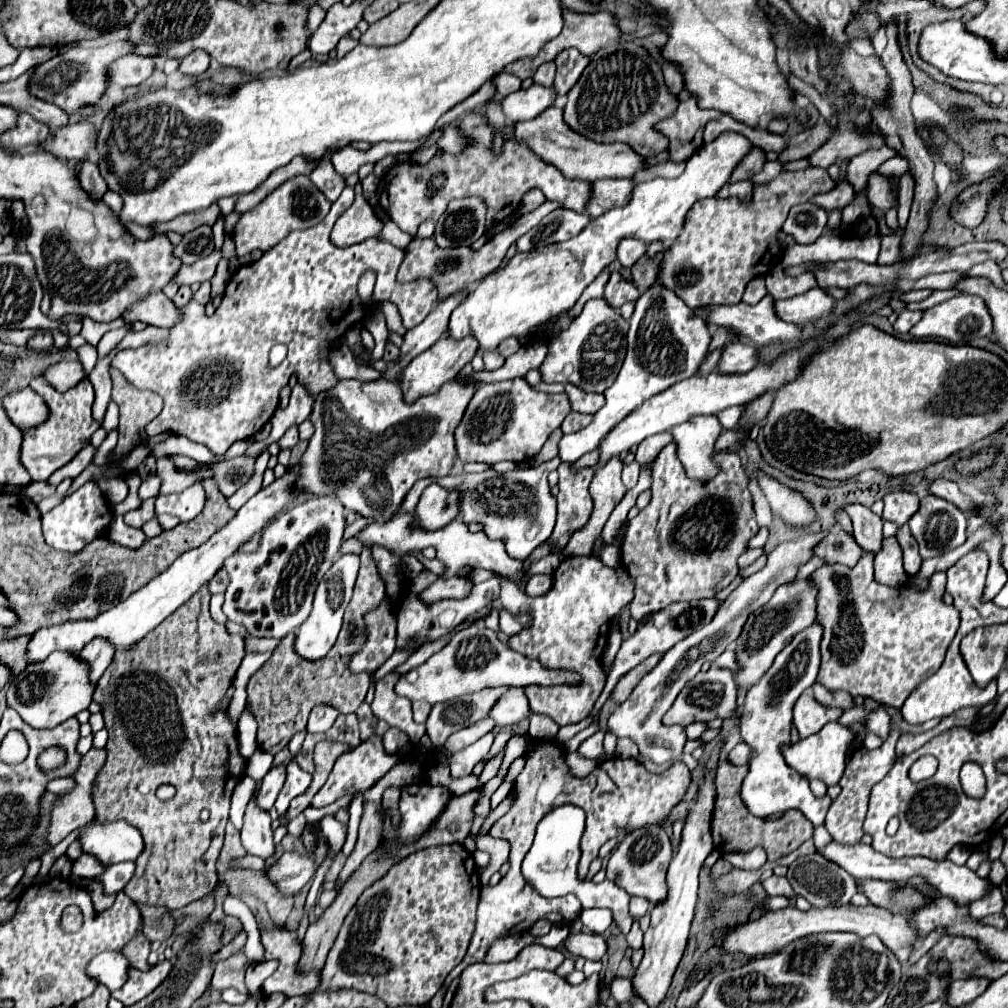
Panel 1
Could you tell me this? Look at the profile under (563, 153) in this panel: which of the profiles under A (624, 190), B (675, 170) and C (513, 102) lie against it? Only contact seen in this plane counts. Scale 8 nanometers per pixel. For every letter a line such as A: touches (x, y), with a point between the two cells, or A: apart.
A: touches (612, 178)
B: touches (640, 170)
C: touches (534, 117)

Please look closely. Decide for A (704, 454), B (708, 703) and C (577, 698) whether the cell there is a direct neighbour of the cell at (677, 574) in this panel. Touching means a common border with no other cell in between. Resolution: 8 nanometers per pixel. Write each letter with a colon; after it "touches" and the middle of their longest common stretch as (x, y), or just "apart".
A: touches (686, 471)
B: apart
C: touches (633, 590)

